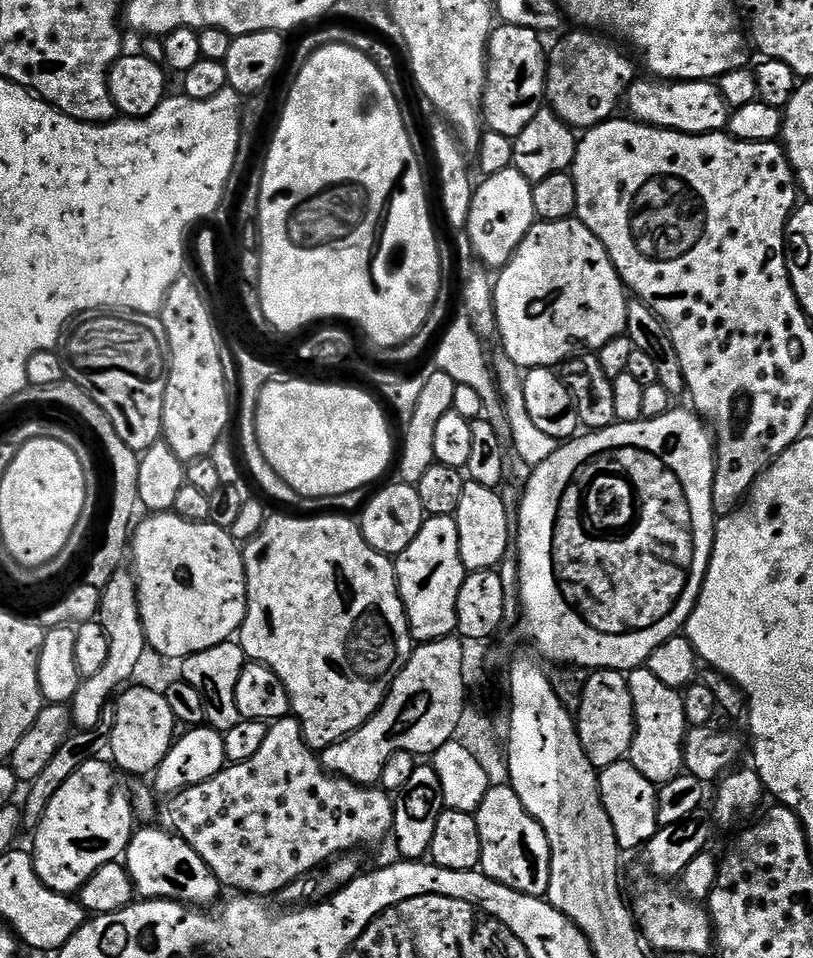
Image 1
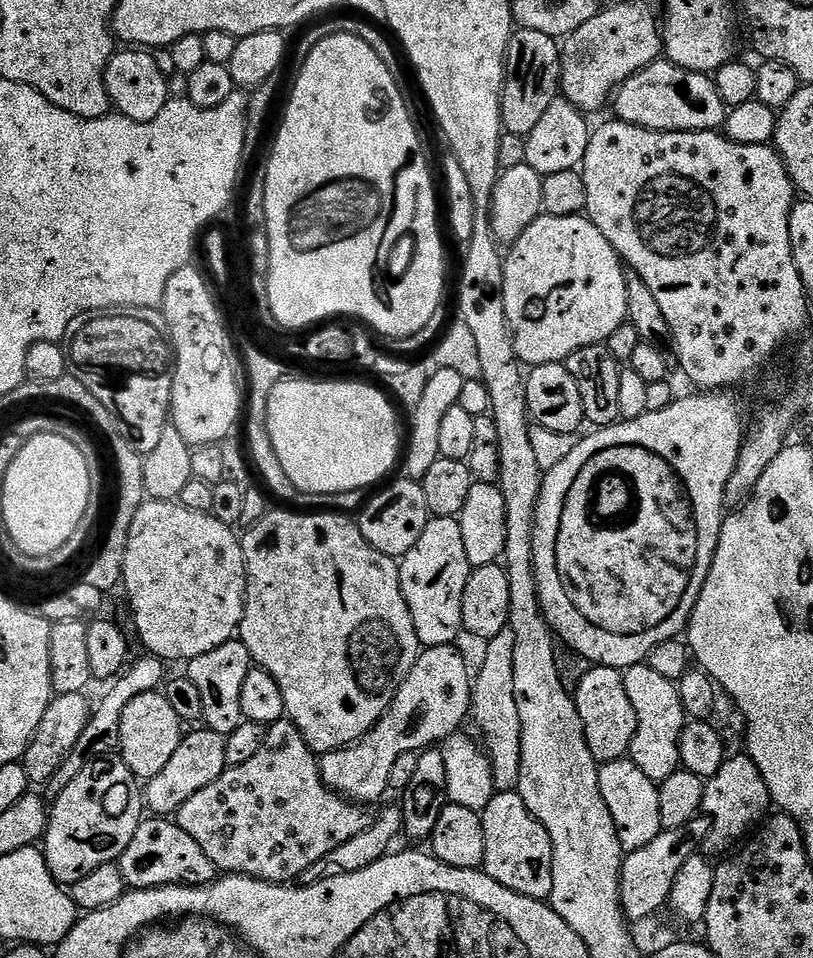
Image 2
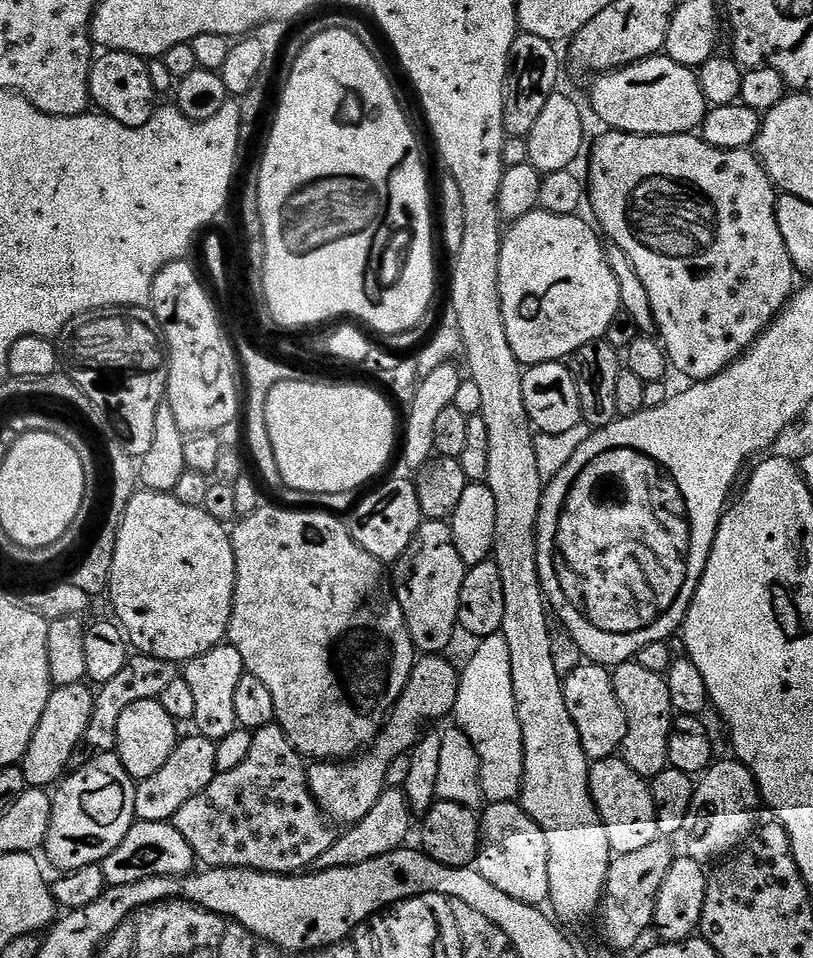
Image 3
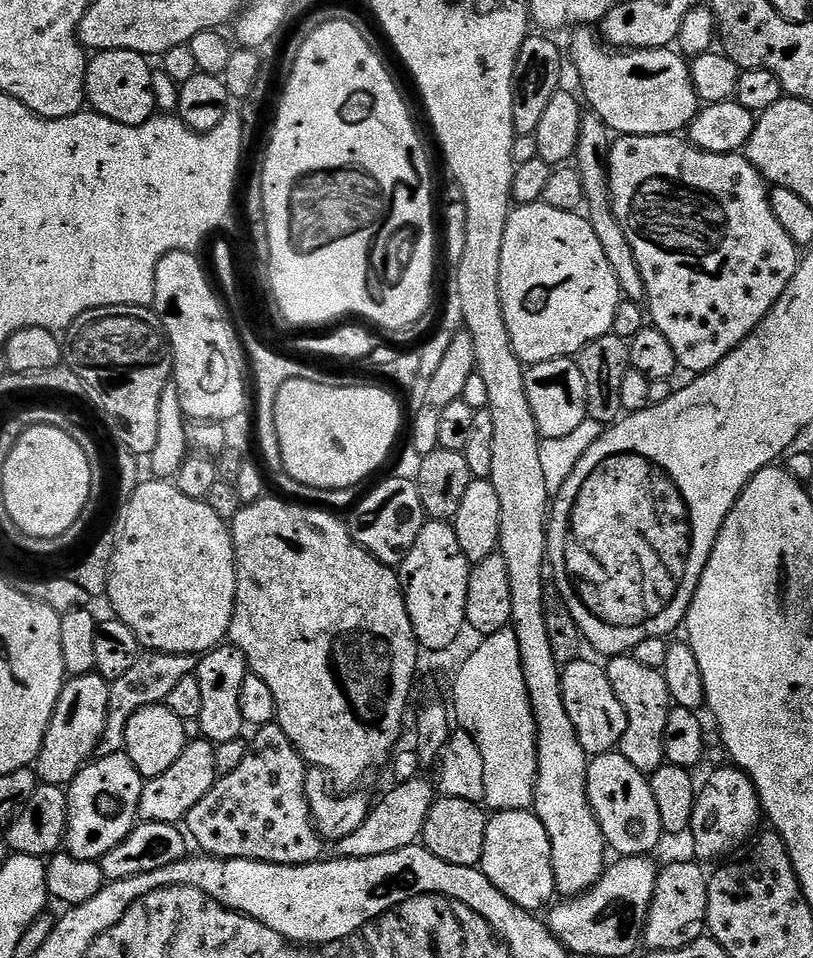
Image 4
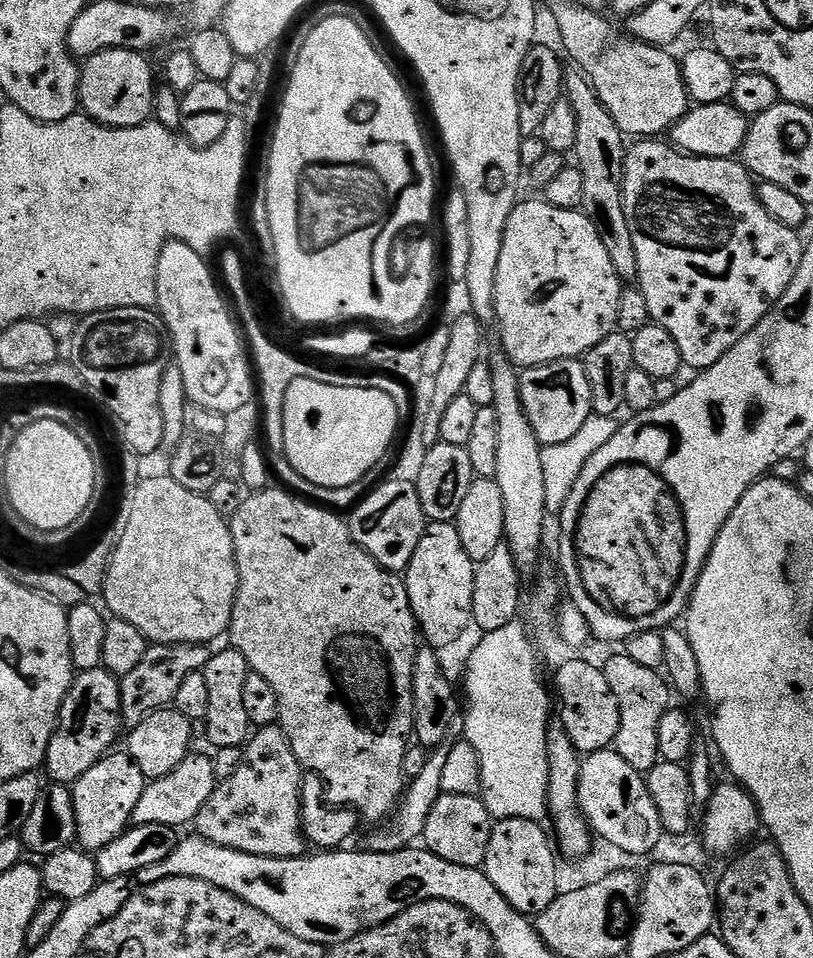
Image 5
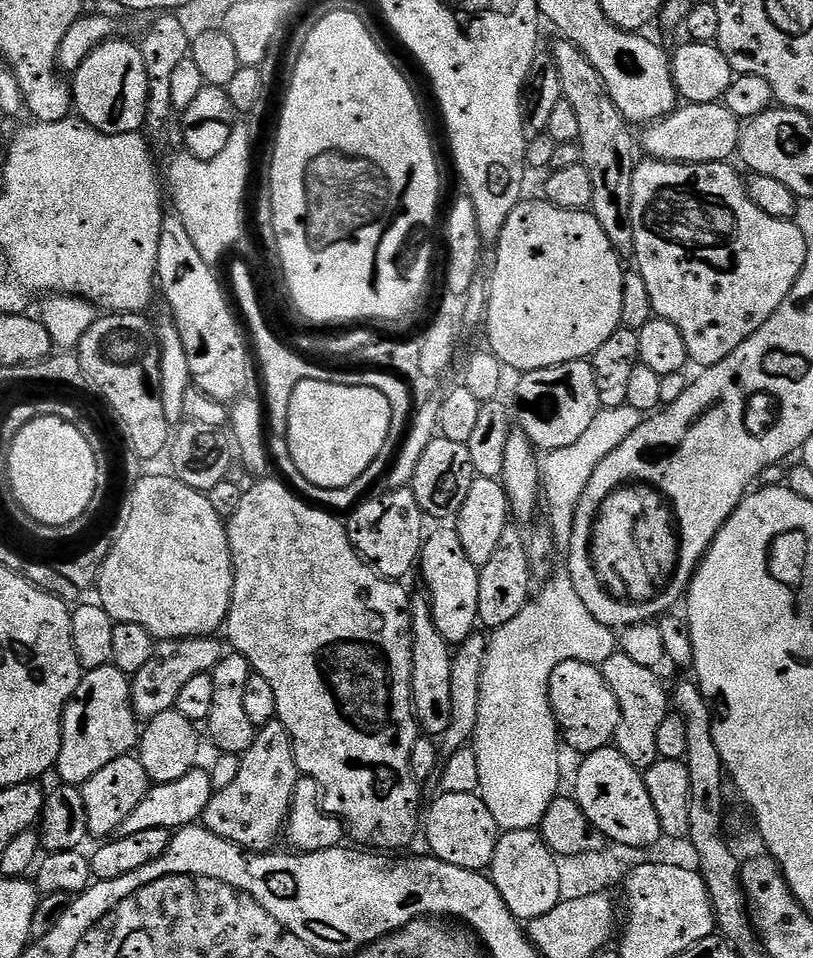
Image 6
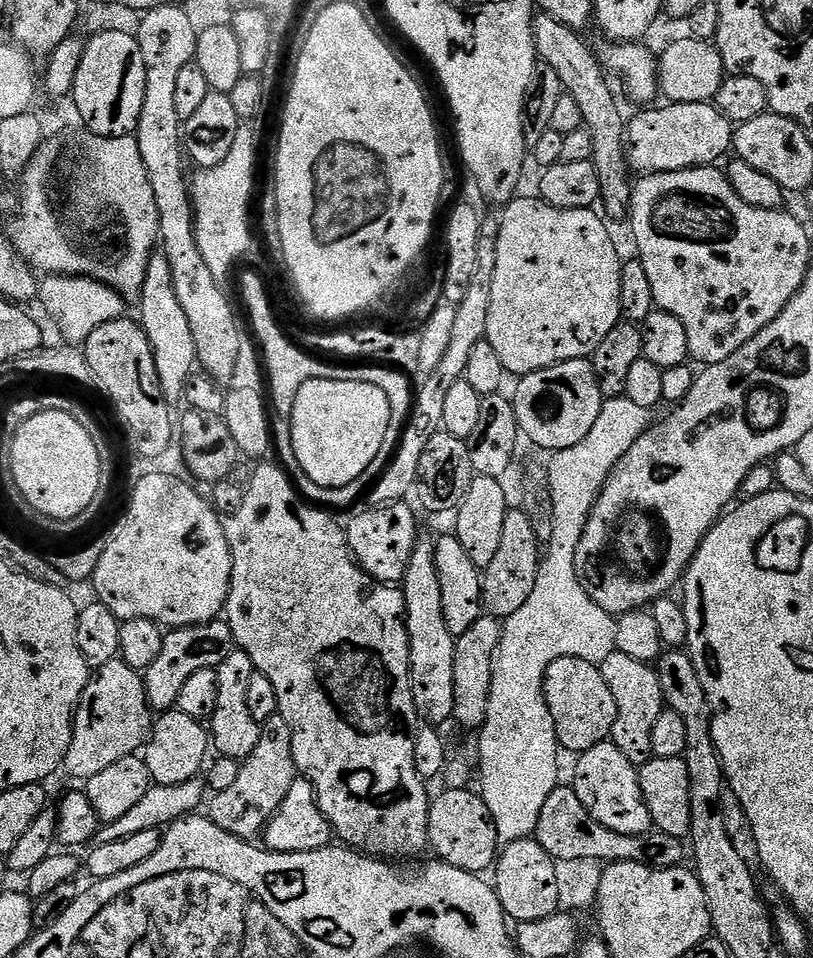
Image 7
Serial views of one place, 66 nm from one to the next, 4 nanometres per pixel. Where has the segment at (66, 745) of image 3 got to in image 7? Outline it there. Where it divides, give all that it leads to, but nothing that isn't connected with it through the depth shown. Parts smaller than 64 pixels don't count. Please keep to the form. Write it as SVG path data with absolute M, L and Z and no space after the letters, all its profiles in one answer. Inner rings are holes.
M119 658L106 662L106 666L95 669L89 675L86 690L76 707L76 717L72 719L72 741L64 759L63 771L80 782L87 782L94 778L94 774L102 774L106 766L114 766L114 762L122 762L122 758L137 755L152 737L153 723L154 713L146 698L143 675Z

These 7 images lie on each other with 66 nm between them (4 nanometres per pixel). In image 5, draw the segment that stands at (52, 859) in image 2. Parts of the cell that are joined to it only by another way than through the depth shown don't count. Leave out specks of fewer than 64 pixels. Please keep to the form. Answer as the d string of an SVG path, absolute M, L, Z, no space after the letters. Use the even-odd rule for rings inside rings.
M116 750L90 766L90 770L71 785L76 810L76 840L83 851L89 854L101 852L114 842L114 838L128 831L134 806L138 806L138 798L142 798L145 783L142 770L138 770L132 757Z

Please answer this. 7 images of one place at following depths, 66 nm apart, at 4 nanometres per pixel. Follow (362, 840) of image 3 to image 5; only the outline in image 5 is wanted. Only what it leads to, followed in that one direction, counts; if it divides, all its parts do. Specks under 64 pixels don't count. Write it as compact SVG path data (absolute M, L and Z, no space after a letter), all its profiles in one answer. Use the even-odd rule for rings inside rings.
M456 715L452 723L451 734L445 735L438 745L435 745L430 751L431 756L436 756L436 760L428 760L426 766L422 766L422 771L418 773L418 778L414 778L405 787L404 795L401 796L399 804L396 805L395 812L392 813L387 822L371 829L372 833L368 836L367 851L370 852L397 852L403 848L415 845L421 839L426 830L426 818L430 818L430 810L434 810L434 802L443 793L442 788L442 770L444 770L446 759L453 747L457 743L457 738L464 735L463 715Z

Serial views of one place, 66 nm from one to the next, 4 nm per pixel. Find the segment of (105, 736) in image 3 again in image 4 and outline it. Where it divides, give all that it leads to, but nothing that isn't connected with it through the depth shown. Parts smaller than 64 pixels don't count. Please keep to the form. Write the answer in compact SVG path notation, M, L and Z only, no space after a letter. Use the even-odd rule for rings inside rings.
M145 651L134 662L134 666L128 673L122 674L122 678L111 681L110 706L108 707L108 721L104 731L104 739L97 748L99 757L109 757L110 754L124 751L124 739L126 738L126 726L138 710L146 706L154 706L167 701L170 690L182 682L182 678L193 675L198 663L197 657L186 654L170 654L169 652Z

